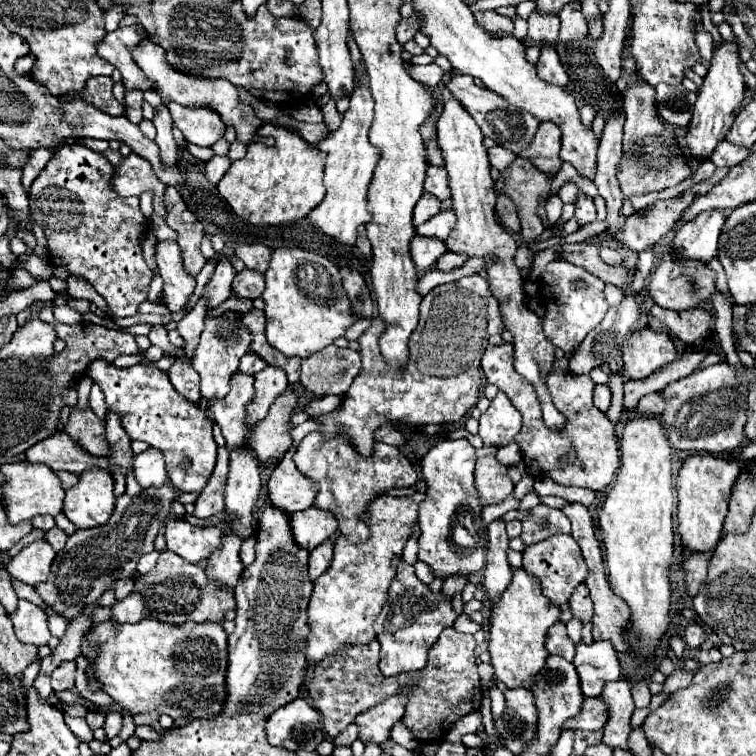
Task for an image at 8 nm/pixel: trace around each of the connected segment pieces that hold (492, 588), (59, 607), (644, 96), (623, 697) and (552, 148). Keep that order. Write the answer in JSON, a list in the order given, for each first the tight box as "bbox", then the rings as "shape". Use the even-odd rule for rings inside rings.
[{"bbox":[483,519,513,603],"shape":[[[497,519],[487,527],[487,565],[483,581],[491,603],[497,603],[497,599],[501,597],[501,593],[505,593],[513,577],[511,565],[507,561],[507,549],[509,537],[505,533],[505,523]]]},{"bbox":[35,483,179,619],"shape":[[[169,483],[143,489],[137,497],[129,497],[127,493],[121,495],[109,523],[93,529],[77,529],[69,537],[69,551],[63,549],[57,553],[47,581],[35,585],[35,591],[49,607],[63,613],[67,619],[79,615],[91,603],[97,603],[115,579],[131,579],[141,555],[155,549],[153,541],[159,531],[159,521],[169,515],[169,505],[177,495],[179,493]]]},{"bbox":[617,25,693,197],"shape":[[[629,25],[625,37],[625,57],[621,61],[621,77],[617,81],[617,89],[623,91],[623,105],[625,105],[625,137],[623,137],[623,161],[619,165],[617,179],[625,197],[643,195],[649,191],[661,191],[681,183],[683,179],[691,177],[693,171],[685,163],[679,143],[675,141],[675,131],[671,125],[663,125],[655,111],[655,89],[637,77],[637,67],[633,55],[629,55]]]},{"bbox":[601,679,633,749],"shape":[[[625,679],[611,681],[605,685],[601,699],[609,707],[609,721],[603,727],[603,743],[611,747],[627,749],[627,735],[631,731],[631,715],[633,715],[633,699],[631,685]]]},{"bbox":[519,121,561,175],"shape":[[[543,121],[529,149],[521,151],[519,155],[531,159],[541,171],[555,175],[561,167],[559,151],[561,151],[561,131],[557,129],[557,125],[553,125],[553,121]]]}]

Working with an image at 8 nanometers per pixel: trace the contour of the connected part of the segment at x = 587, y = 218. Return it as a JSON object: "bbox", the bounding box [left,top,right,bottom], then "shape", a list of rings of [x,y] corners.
{"bbox":[575,193,595,225],"shape":[[[577,193],[577,201],[575,201],[575,219],[579,221],[579,225],[587,225],[591,221],[595,221],[595,203],[591,197],[587,197],[585,193]]]}

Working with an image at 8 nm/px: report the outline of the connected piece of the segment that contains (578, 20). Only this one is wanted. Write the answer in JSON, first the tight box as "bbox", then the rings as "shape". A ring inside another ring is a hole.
{"bbox":[559,3,587,41],"shape":[[[567,3],[561,11],[559,11],[559,19],[561,19],[561,31],[559,31],[559,41],[587,41],[587,21],[581,13],[581,9],[577,9],[575,5]]]}

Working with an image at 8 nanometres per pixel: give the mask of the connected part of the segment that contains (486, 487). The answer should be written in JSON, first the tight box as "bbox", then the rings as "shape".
{"bbox":[475,455,515,505],"shape":[[[495,455],[477,459],[475,485],[477,485],[477,493],[479,493],[479,499],[483,505],[501,503],[513,491],[515,483],[507,475],[507,471],[509,471],[509,467],[501,465]]]}

